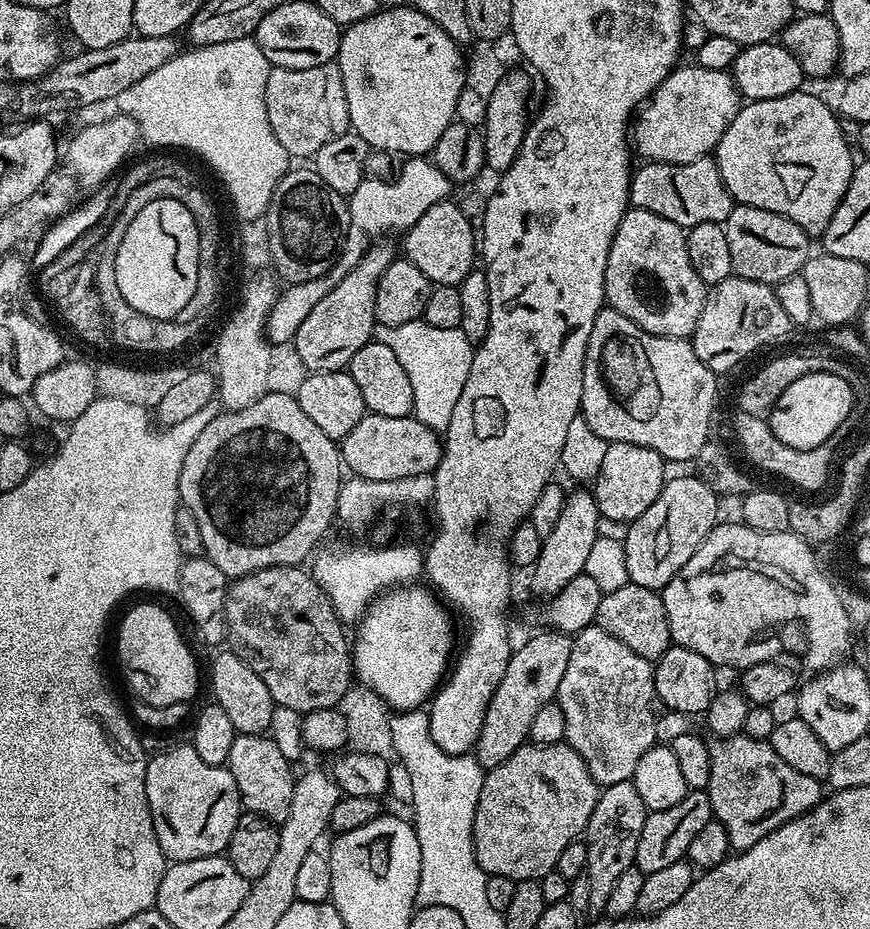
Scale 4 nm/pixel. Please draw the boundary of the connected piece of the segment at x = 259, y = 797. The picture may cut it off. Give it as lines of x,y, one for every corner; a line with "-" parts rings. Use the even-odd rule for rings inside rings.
237,734
234,738
234,746
230,746
230,758
226,767
230,770
230,774
238,786
241,805
247,811
253,812
256,816
264,816
277,826
284,823
286,814
290,814
290,798
294,798
294,786
297,777
292,776
293,765
282,756
281,751
278,750
278,746
275,745
270,735

